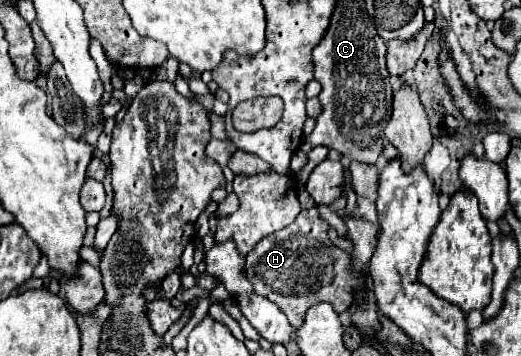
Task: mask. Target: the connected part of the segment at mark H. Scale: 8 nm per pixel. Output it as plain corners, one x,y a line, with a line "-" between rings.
317,208
303,210
291,226
263,238
249,252
247,276
253,290
275,302
295,328
303,324
305,312
317,302
333,304
339,314
349,310
355,302
361,274
349,272
349,254
337,248
327,232
329,224
321,218

